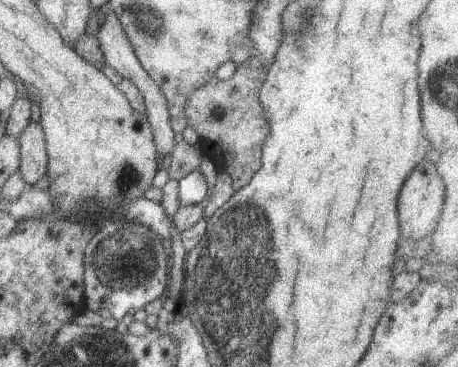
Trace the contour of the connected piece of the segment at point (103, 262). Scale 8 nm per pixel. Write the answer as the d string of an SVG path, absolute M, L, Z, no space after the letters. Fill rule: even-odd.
M108 221L90 239L84 253L84 308L92 312L108 309L114 319L124 316L130 309L146 308L159 299L168 287L169 246L149 227L138 223Z

